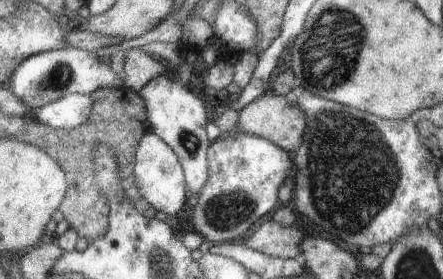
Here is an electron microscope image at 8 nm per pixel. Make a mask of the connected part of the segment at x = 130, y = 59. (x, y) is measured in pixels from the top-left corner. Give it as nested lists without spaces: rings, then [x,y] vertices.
[[[140,47],[132,48],[125,57],[124,86],[139,92],[149,81],[165,72],[166,68],[161,61],[141,51]]]

